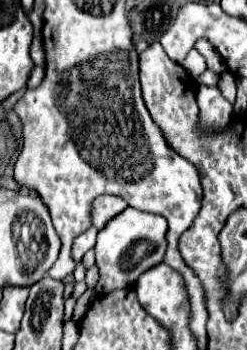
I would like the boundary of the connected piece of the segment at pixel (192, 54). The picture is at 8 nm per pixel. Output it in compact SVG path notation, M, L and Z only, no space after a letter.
M191 49L187 54L185 60L182 63L185 70L191 75L191 77L197 79L205 69L207 69L207 63L205 63L205 57L197 51L197 49Z

